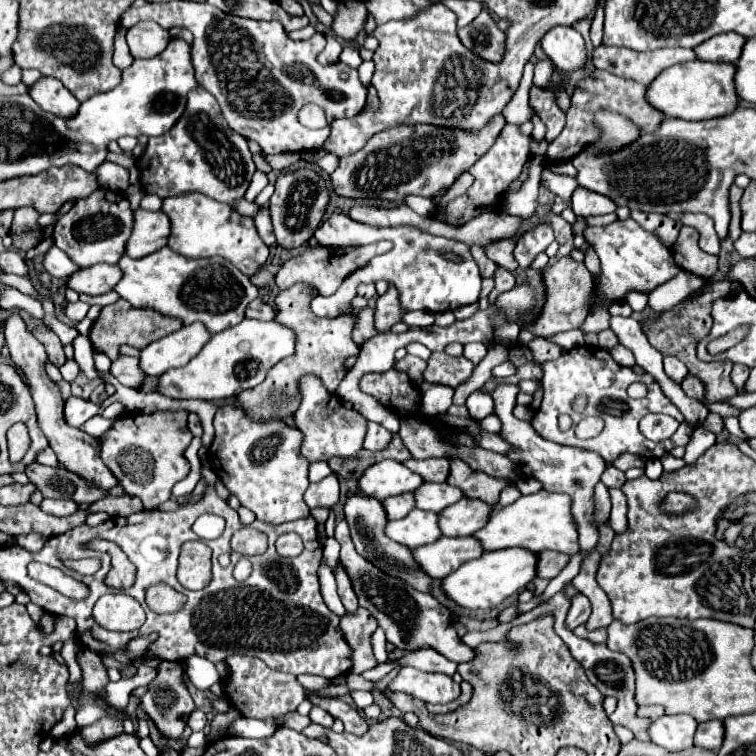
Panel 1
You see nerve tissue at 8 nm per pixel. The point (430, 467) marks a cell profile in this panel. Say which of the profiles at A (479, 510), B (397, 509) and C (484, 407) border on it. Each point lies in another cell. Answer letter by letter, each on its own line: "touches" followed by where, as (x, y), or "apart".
A: apart
B: apart
C: apart

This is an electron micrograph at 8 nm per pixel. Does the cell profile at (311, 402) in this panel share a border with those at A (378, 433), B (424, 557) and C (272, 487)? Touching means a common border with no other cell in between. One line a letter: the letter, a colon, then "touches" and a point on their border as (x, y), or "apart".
A: touches (364, 434)
B: apart
C: touches (301, 443)

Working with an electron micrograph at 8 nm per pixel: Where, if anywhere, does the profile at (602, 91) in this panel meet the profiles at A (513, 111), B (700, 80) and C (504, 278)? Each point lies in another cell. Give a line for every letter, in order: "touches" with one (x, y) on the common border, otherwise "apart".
A: apart
B: touches (653, 105)
C: apart

